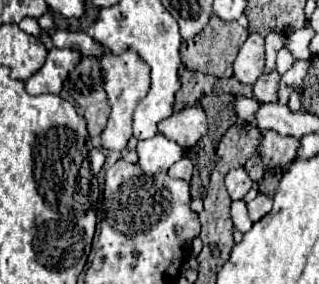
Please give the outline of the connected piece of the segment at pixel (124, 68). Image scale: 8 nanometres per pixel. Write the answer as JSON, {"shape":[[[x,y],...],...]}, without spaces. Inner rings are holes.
{"shape":[[[103,46],[103,54],[99,56],[99,66],[103,72],[103,80],[105,80],[107,102],[111,106],[109,122],[101,134],[101,140],[107,150],[123,150],[133,134],[131,116],[133,116],[137,104],[147,96],[147,90],[149,90],[149,66],[131,48],[127,48],[123,54],[113,54],[107,46]]]}

